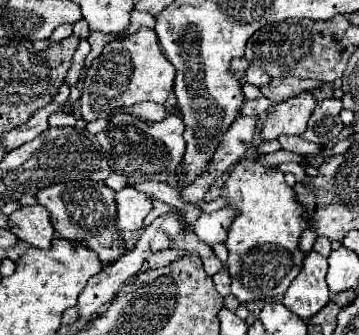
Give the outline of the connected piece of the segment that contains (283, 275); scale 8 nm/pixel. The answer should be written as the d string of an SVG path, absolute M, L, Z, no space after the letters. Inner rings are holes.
M259 155L245 157L229 173L221 197L229 207L239 211L225 241L229 249L227 269L231 273L231 293L239 303L283 297L301 271L305 255L299 251L297 241L307 229L303 207L295 201L295 193L285 183L283 171L259 161Z

